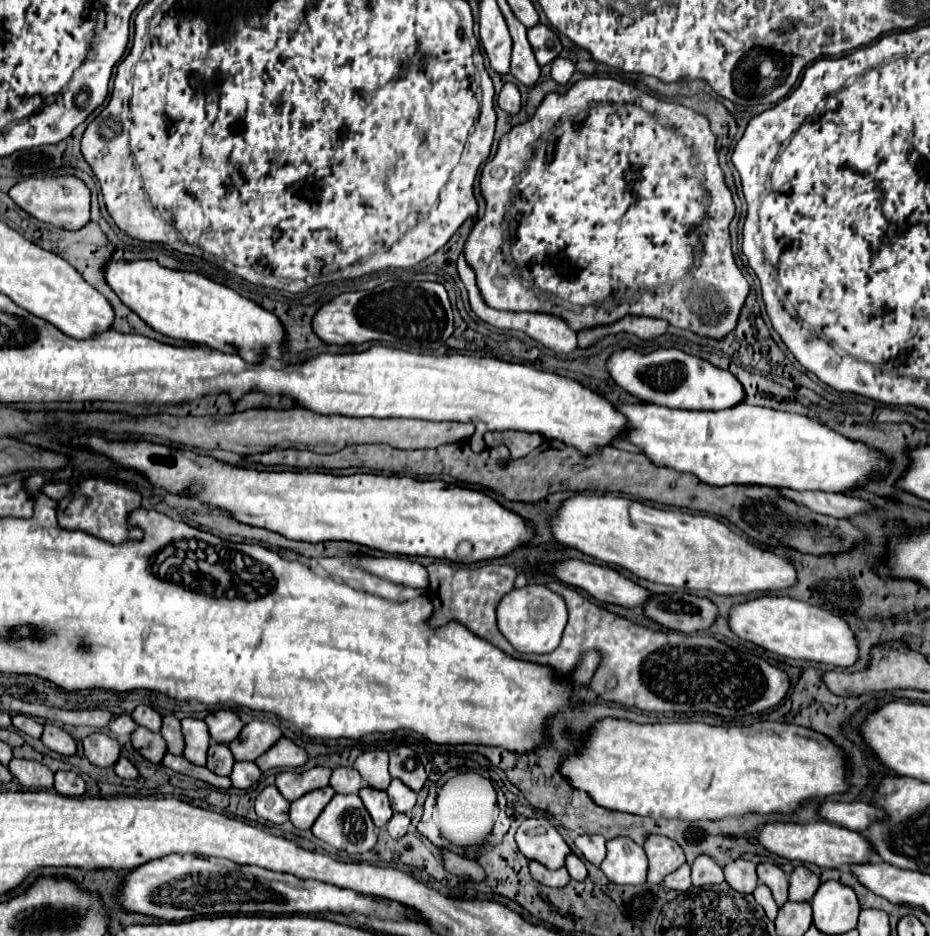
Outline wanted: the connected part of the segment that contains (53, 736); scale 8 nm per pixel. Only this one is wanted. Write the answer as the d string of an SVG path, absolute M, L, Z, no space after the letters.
M45 724L45 732L43 732L41 740L49 750L53 750L57 754L63 754L63 756L75 756L77 754L75 738L55 724Z

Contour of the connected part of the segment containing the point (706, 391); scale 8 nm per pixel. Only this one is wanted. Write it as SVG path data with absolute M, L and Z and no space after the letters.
M659 348L651 354L619 350L609 358L607 370L613 380L629 394L637 396L643 402L653 402L667 408L723 410L733 408L733 404L741 404L745 400L745 388L737 378L731 376L731 372L725 372L677 348Z

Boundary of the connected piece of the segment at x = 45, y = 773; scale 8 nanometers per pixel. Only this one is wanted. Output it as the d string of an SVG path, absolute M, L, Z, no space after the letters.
M13 758L9 762L9 770L19 780L19 784L25 788L37 788L37 790L53 788L53 772L35 760Z

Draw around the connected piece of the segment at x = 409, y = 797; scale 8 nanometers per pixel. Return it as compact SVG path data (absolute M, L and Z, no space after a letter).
M391 780L391 786L387 788L387 794L389 794L389 802L391 802L393 812L407 814L415 806L417 794L411 788L407 788L405 784L401 784L401 780Z

